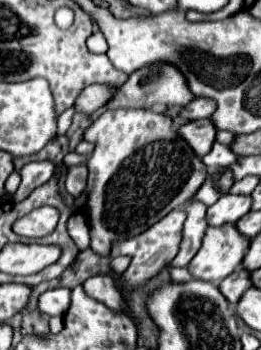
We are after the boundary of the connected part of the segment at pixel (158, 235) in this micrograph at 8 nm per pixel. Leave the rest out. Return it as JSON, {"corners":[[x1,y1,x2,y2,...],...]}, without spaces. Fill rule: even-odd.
{"corners":[[175,209,169,215,165,215,157,225,149,227,147,231,143,231,141,235,137,235,133,239,121,239,121,241,115,241,113,243,111,257,117,257,117,255,129,255,131,257,131,265,123,273,123,281,119,283,121,287,125,287,125,285,139,287,141,283,145,283,147,279,151,279,153,275,157,275,159,269,165,267,177,255,179,241,181,241,183,221,185,221,185,211,183,209]]}

